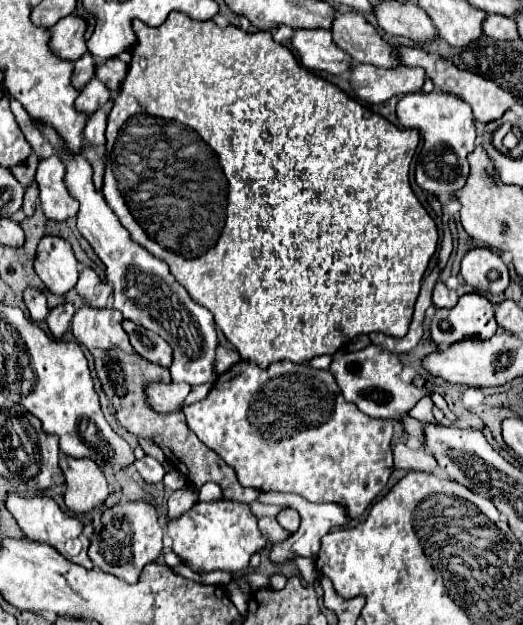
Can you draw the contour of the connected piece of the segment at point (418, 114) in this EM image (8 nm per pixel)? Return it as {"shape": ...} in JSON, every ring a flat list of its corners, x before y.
{"shape":[[409,93,397,103,397,119,405,129,419,129,423,135,423,149,417,157,415,183,433,195,441,207,455,197,469,175,467,155,475,149,475,119,471,107,461,99,445,93]]}

